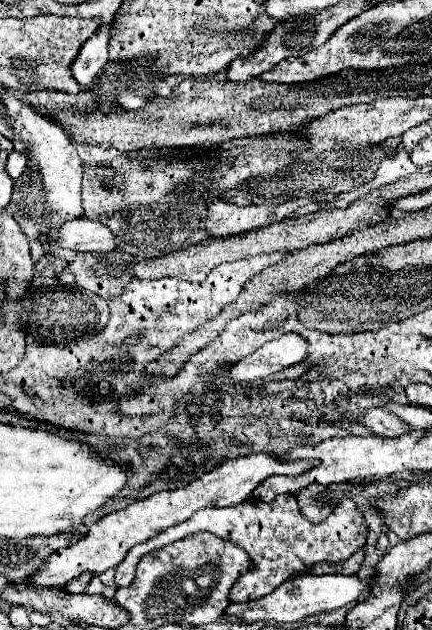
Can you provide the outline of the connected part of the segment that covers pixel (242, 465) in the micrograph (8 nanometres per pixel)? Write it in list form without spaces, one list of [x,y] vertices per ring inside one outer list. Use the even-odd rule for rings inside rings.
[[[265,452],[249,454],[249,456],[243,456],[237,460],[227,460],[221,466],[217,466],[215,470],[203,474],[199,480],[193,480],[185,488],[171,490],[171,492],[159,492],[159,494],[153,494],[145,500],[139,500],[139,502],[127,506],[125,510],[107,514],[97,524],[93,524],[81,540],[77,540],[75,544],[71,544],[67,548],[53,552],[43,566],[39,566],[31,576],[25,578],[25,582],[29,586],[63,588],[69,580],[79,578],[85,572],[91,572],[93,576],[97,576],[97,574],[117,566],[133,546],[161,534],[163,530],[167,530],[175,524],[181,524],[183,520],[191,518],[197,510],[207,508],[207,506],[225,508],[225,506],[241,504],[251,498],[253,488],[257,488],[257,484],[261,484],[261,480],[275,476],[275,474],[285,474],[285,476],[301,474],[301,472],[309,470],[309,466],[313,466],[313,462],[309,462],[309,460],[281,462],[275,458],[275,454],[265,454]]]

